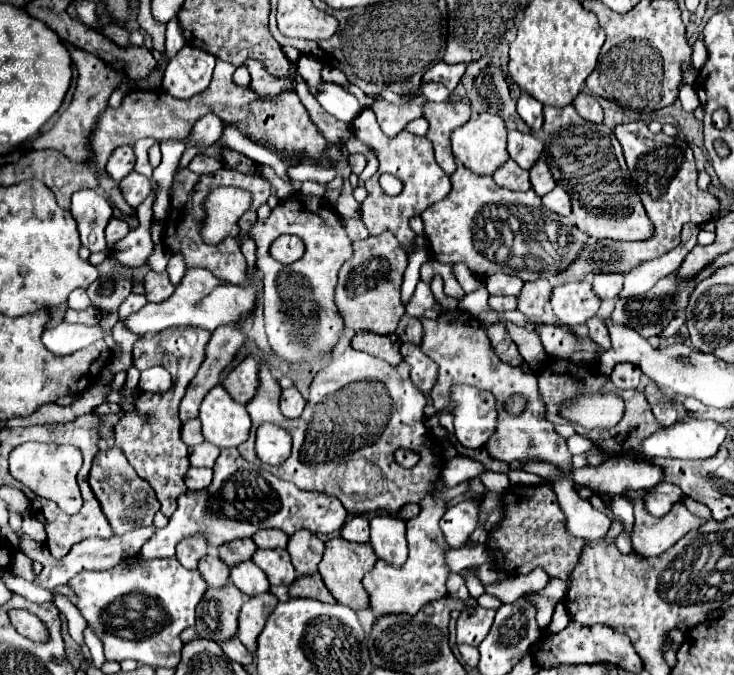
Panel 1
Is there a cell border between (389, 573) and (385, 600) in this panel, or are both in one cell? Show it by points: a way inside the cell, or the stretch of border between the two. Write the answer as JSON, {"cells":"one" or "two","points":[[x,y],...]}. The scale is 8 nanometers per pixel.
{"cells":"one","points":[[394,583]]}

